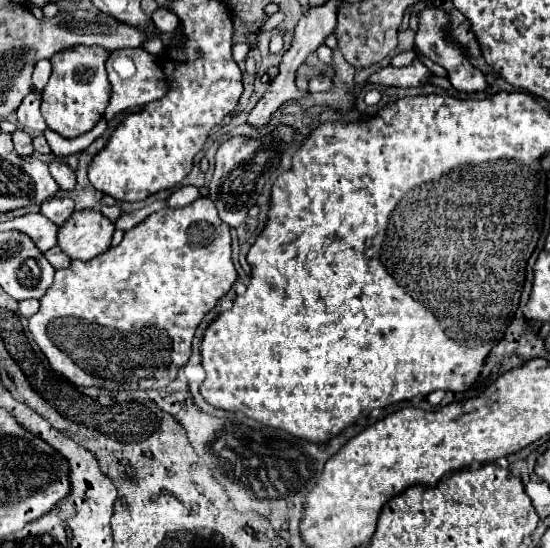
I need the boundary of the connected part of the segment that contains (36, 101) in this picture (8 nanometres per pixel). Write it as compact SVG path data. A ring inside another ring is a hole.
M32 91L24 97L24 101L20 103L16 115L18 115L20 125L24 125L24 129L28 129L28 131L42 133L46 129L44 117L40 113L40 93L38 91Z

